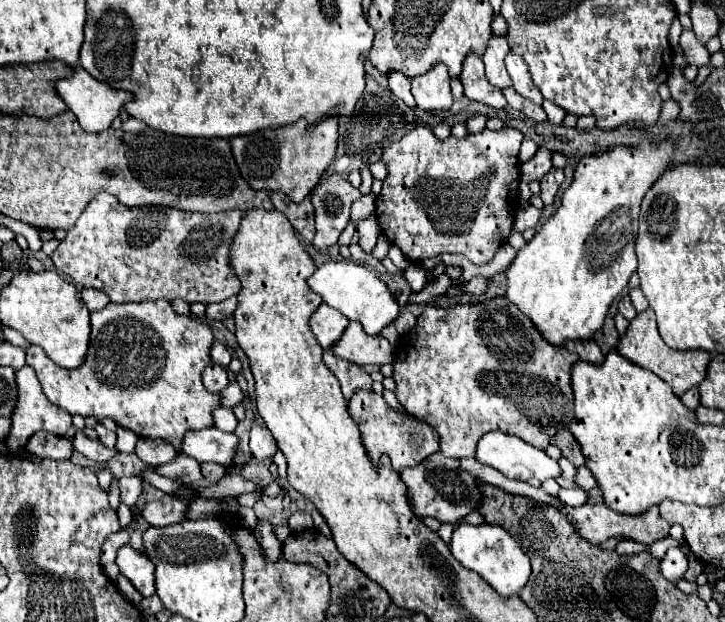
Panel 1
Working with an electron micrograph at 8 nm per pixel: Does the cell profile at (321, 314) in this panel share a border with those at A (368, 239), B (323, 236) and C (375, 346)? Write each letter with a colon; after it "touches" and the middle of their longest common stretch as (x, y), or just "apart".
A: apart
B: apart
C: touches (341, 336)

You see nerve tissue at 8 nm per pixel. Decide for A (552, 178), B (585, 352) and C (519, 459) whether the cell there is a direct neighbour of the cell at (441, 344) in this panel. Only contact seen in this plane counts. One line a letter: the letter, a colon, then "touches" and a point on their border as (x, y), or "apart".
A: apart
B: touches (572, 351)
C: touches (508, 434)

